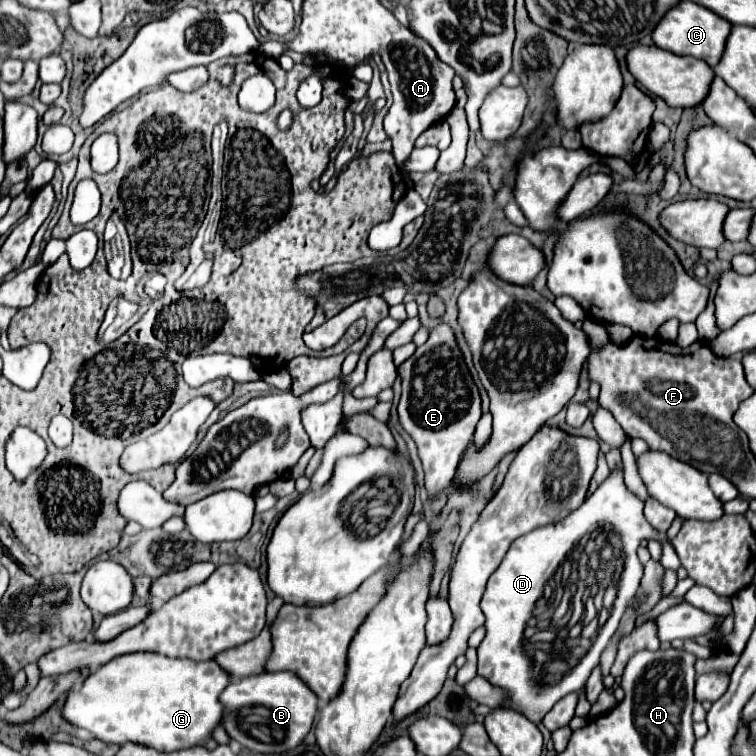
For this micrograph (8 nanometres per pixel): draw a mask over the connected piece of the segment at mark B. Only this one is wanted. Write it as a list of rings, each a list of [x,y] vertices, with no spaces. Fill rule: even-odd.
[[[264,672],[242,678],[222,692],[222,704],[226,706],[224,728],[232,740],[260,754],[282,754],[300,746],[318,714],[318,696],[290,672]]]

